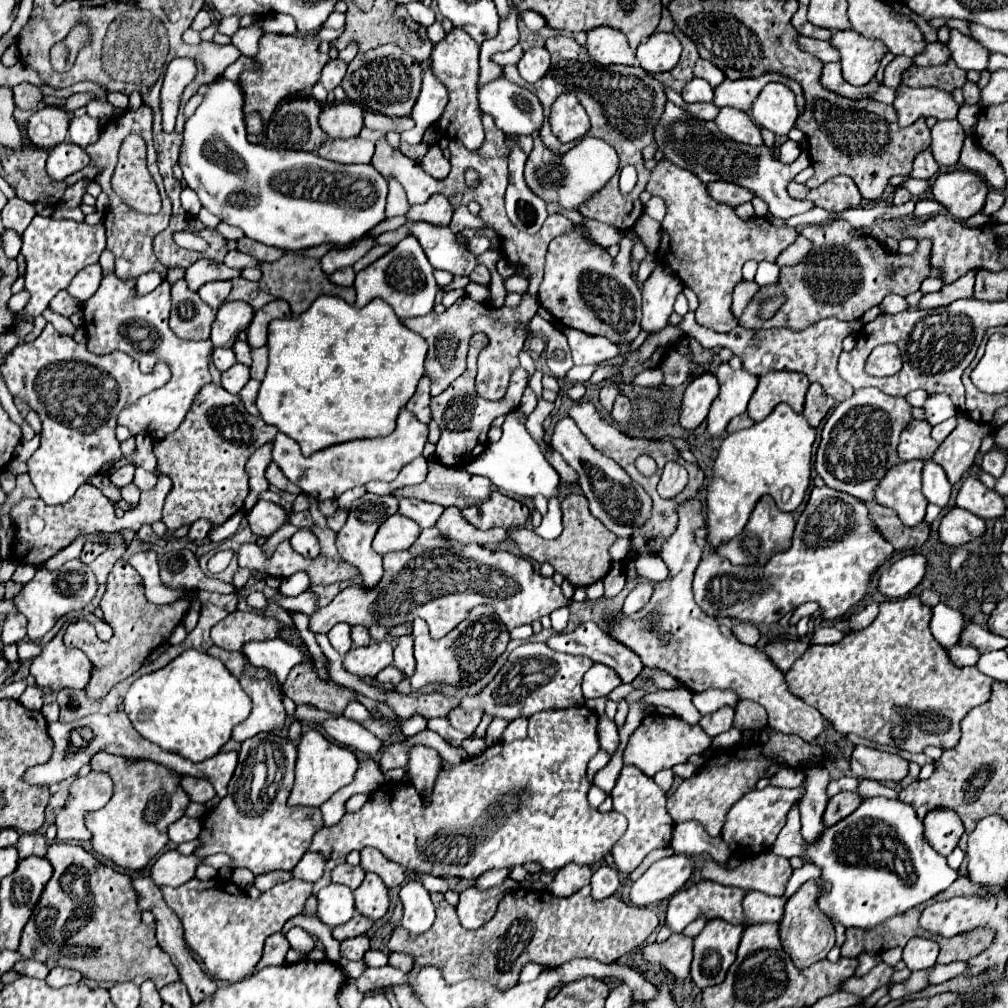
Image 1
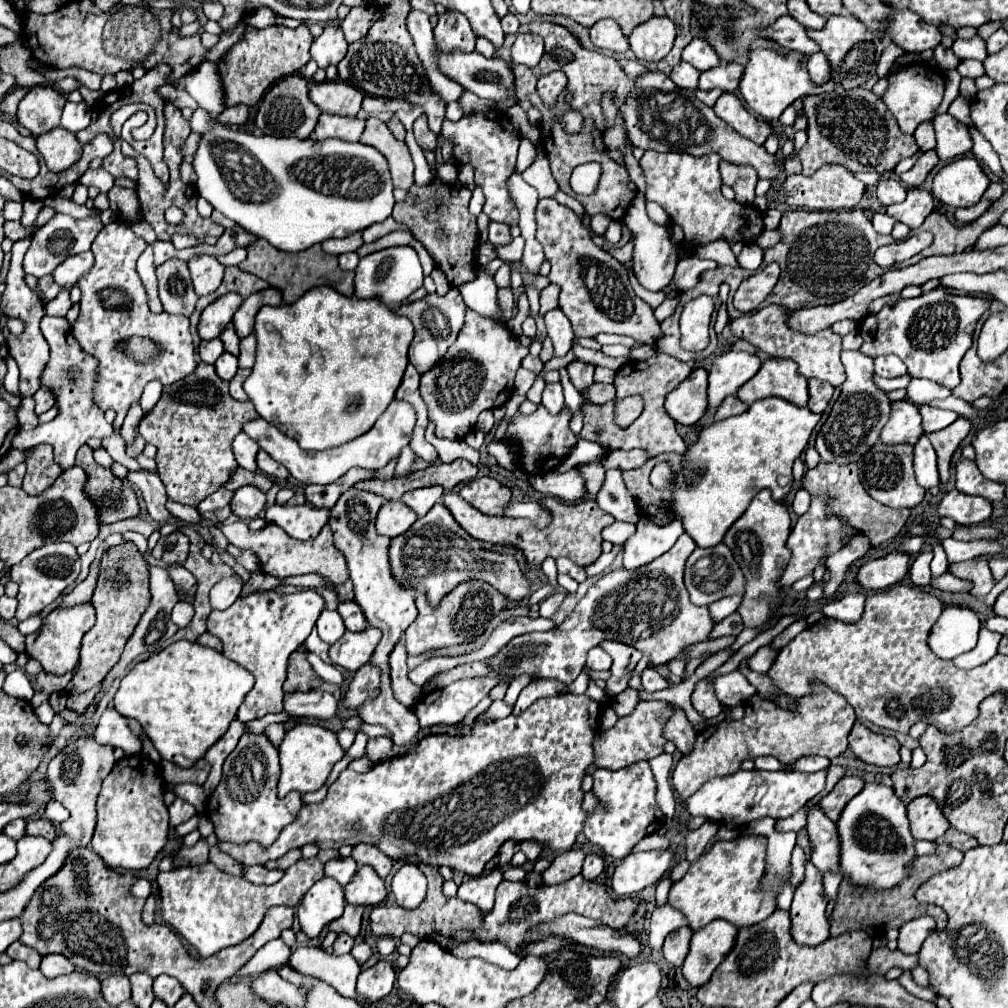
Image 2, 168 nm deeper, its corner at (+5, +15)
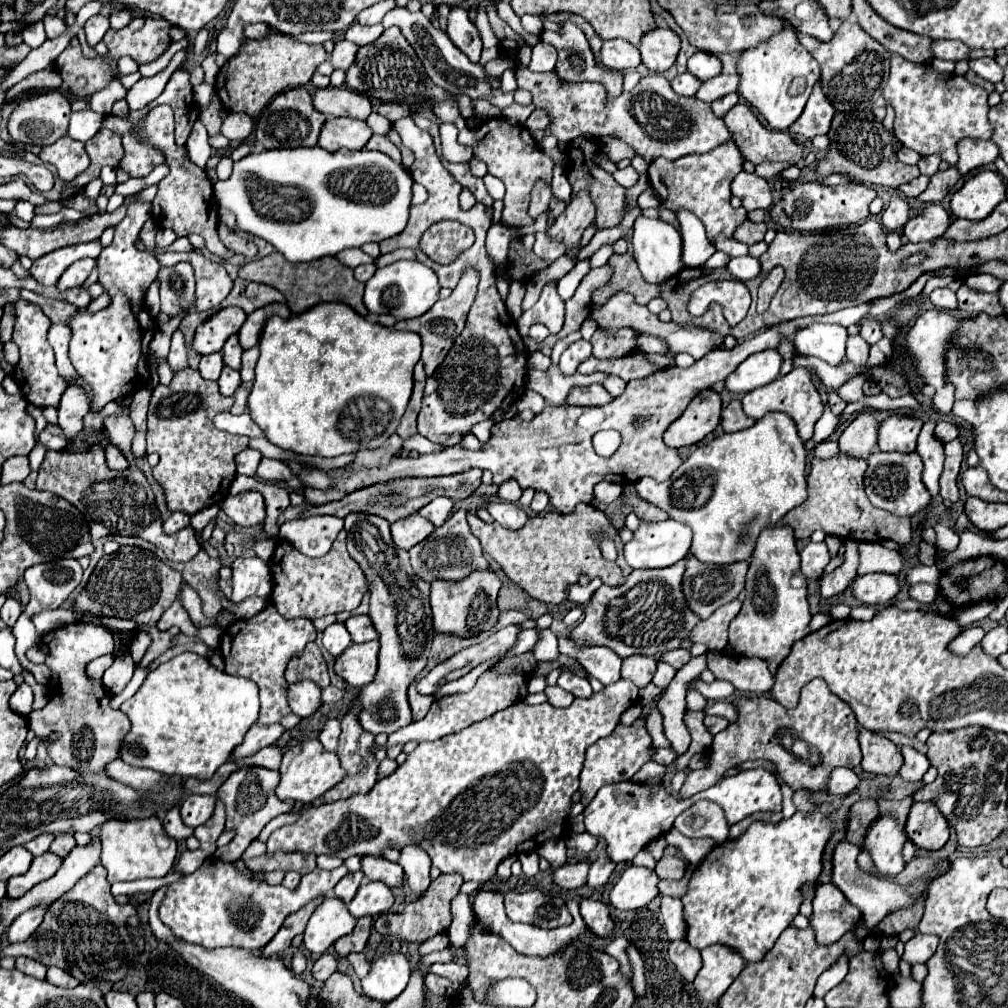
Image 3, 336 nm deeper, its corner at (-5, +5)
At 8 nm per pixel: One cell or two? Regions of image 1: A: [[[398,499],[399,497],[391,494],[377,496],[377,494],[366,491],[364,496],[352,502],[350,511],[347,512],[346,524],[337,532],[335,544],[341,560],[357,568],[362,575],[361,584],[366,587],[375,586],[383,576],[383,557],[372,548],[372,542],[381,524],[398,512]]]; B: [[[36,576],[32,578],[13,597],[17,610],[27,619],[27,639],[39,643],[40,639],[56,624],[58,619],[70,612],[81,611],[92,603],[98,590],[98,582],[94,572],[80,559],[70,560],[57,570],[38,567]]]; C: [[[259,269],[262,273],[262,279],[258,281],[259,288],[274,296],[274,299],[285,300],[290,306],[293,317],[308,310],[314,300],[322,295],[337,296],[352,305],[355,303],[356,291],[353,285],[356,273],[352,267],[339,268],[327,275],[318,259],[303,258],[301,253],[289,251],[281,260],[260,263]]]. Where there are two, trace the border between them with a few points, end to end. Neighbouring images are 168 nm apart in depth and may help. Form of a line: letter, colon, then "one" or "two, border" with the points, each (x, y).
A: one
B: one
C: two, border (328, 275), (327, 277), (334, 283), (352, 287)

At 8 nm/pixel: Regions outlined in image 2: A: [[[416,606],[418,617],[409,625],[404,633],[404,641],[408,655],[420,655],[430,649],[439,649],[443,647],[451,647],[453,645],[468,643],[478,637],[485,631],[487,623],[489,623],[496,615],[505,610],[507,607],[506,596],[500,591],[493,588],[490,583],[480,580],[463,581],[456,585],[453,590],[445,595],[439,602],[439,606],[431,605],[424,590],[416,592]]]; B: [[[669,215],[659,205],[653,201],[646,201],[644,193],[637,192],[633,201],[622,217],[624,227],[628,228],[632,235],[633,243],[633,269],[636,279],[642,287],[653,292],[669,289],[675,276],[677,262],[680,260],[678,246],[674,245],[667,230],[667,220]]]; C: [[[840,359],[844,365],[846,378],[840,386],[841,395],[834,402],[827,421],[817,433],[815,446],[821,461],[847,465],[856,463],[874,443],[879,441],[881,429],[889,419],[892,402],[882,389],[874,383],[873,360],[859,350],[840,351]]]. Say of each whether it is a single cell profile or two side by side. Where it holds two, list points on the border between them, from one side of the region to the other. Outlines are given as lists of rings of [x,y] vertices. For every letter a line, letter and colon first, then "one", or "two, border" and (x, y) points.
A: one
B: two, border (646, 201), (644, 204), (646, 214), (658, 224), (666, 226)
C: one

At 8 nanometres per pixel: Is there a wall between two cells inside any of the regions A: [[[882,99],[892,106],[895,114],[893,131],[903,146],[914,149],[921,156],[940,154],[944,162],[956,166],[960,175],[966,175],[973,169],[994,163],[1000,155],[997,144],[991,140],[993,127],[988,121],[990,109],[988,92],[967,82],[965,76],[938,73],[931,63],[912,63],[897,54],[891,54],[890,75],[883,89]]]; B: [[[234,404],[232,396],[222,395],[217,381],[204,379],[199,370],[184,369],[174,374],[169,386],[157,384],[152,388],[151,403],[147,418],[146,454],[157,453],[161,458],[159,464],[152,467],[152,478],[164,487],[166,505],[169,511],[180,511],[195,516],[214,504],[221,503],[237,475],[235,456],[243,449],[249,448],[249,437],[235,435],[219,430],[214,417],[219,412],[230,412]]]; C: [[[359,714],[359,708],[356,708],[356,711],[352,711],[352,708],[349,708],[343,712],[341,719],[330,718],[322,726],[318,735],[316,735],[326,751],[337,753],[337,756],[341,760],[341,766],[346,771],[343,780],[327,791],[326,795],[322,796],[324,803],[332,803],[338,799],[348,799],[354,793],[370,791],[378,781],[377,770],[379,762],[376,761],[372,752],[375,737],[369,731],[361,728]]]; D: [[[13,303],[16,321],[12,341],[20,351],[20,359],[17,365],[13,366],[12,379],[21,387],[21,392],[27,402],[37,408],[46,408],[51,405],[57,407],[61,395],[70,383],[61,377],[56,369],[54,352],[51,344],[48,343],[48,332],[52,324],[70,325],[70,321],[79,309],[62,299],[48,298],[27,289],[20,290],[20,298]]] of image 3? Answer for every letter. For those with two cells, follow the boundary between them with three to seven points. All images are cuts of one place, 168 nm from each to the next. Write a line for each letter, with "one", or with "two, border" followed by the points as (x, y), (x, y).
A: two, border (990, 140), (970, 137), (962, 138), (955, 146), (957, 153), (956, 165)
B: one
C: two, border (340, 719), (339, 735), (336, 751)
D: two, border (20, 298), (22, 297), (37, 305), (51, 324)

